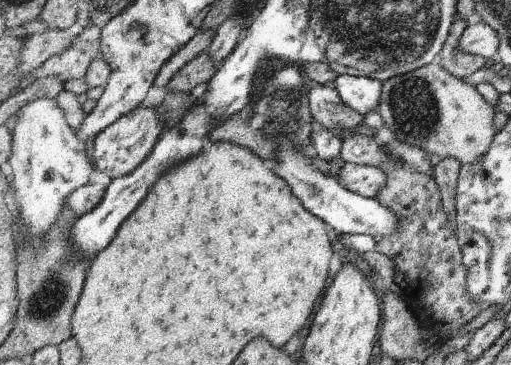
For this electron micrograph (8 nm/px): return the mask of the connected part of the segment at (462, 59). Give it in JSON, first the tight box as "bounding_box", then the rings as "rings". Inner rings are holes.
{"bounding_box":[437,16,487,79],"rings":[[[459,16],[455,18],[455,22],[451,26],[450,36],[437,59],[441,67],[445,67],[461,79],[469,74],[474,74],[476,70],[480,70],[487,64],[484,57],[463,53],[459,48],[460,38],[463,36],[466,27],[471,24],[471,21],[468,20],[467,22],[466,19],[461,19]]]}

